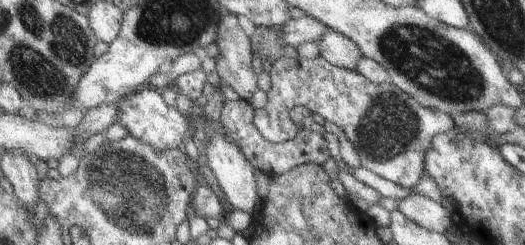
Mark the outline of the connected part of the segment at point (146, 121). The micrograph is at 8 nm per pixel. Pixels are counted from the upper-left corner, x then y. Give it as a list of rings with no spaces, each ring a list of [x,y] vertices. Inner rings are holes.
[[[143,86],[131,94],[122,96],[117,102],[116,122],[126,128],[132,138],[150,144],[156,150],[176,148],[191,127],[189,118],[182,116],[175,106],[167,106],[160,97],[160,92],[150,86]]]

